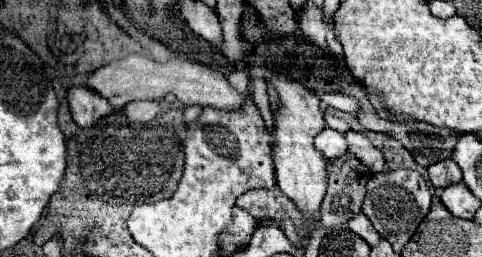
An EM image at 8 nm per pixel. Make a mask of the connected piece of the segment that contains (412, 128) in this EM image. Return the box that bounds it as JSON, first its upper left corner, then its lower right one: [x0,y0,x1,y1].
[341,85,457,167]

